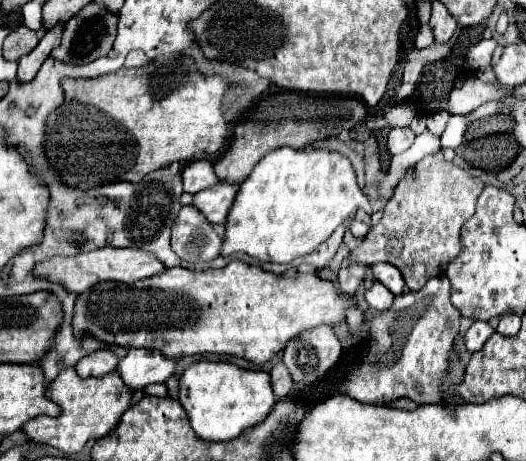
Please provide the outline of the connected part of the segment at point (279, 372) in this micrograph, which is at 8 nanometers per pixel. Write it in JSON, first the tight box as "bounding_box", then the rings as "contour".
{"bounding_box":[270,362,292,398],"contour":[[[278,362],[272,370],[270,370],[270,376],[272,376],[272,388],[274,388],[274,394],[278,398],[286,396],[290,390],[292,390],[292,374],[288,372],[288,368]]]}

